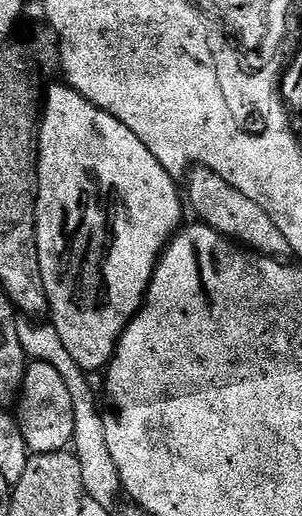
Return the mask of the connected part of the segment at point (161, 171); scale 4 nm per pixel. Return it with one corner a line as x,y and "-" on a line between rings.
60,82
47,89
46,103
42,108
42,119
40,121
40,182
38,185
38,195
36,197
36,241
38,242
38,258
42,266
42,282
46,286
46,298
48,299
48,312
50,313
50,324
58,330
58,336
62,338
62,343
78,366
82,366
84,371
95,374
96,371
107,369
111,364
113,356
116,355
116,348
120,344
120,335
128,329
128,323
136,317
140,311
144,297
148,294
148,287
152,281
152,276
156,272
156,266
160,262
160,257
181,227
180,219
186,212
186,204
182,199
182,192
176,189
177,177
164,169
162,162
150,154
146,142
130,130
114,114
94,106
82,94
78,94
73,88
69,88
67,83

